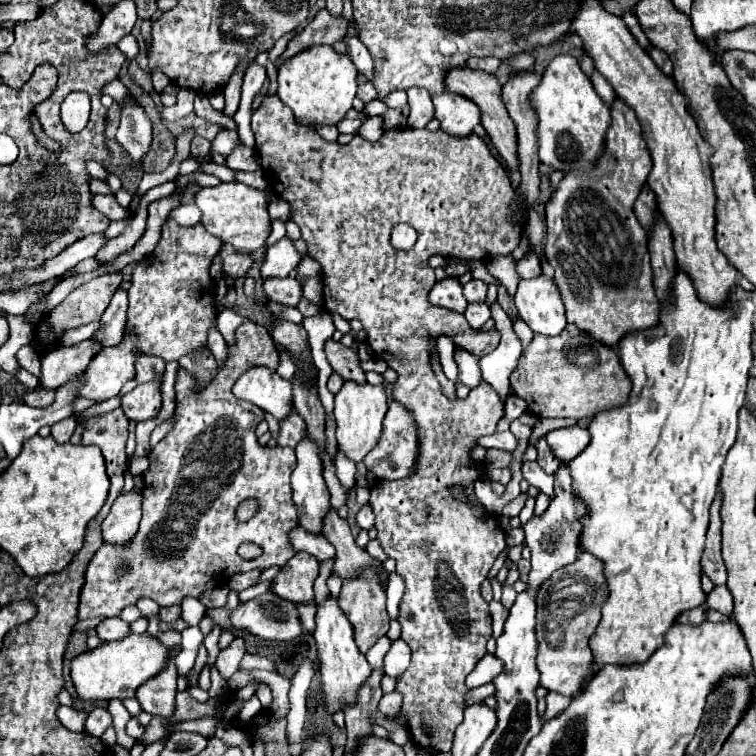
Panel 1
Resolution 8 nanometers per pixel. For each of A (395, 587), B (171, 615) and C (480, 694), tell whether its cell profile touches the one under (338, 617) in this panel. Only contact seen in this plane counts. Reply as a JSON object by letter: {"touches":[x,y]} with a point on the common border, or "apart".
{"A":"apart","B":"apart","C":"apart"}

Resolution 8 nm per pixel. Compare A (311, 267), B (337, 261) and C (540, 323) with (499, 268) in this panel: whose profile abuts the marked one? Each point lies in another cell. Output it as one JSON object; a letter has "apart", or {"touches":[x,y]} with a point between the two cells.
{"A":"apart","B":{"touches":[497,256]},"C":{"touches":[516,287]}}

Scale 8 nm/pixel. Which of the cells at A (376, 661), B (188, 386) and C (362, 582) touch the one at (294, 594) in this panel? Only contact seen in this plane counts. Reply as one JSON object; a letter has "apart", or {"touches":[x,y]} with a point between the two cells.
{"A":"apart","B":{"touches":[289,560]},"C":"apart"}

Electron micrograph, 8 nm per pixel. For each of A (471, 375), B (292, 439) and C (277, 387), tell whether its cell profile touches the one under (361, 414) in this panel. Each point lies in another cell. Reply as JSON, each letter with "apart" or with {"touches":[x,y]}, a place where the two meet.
{"A":"apart","B":"apart","C":"apart"}

